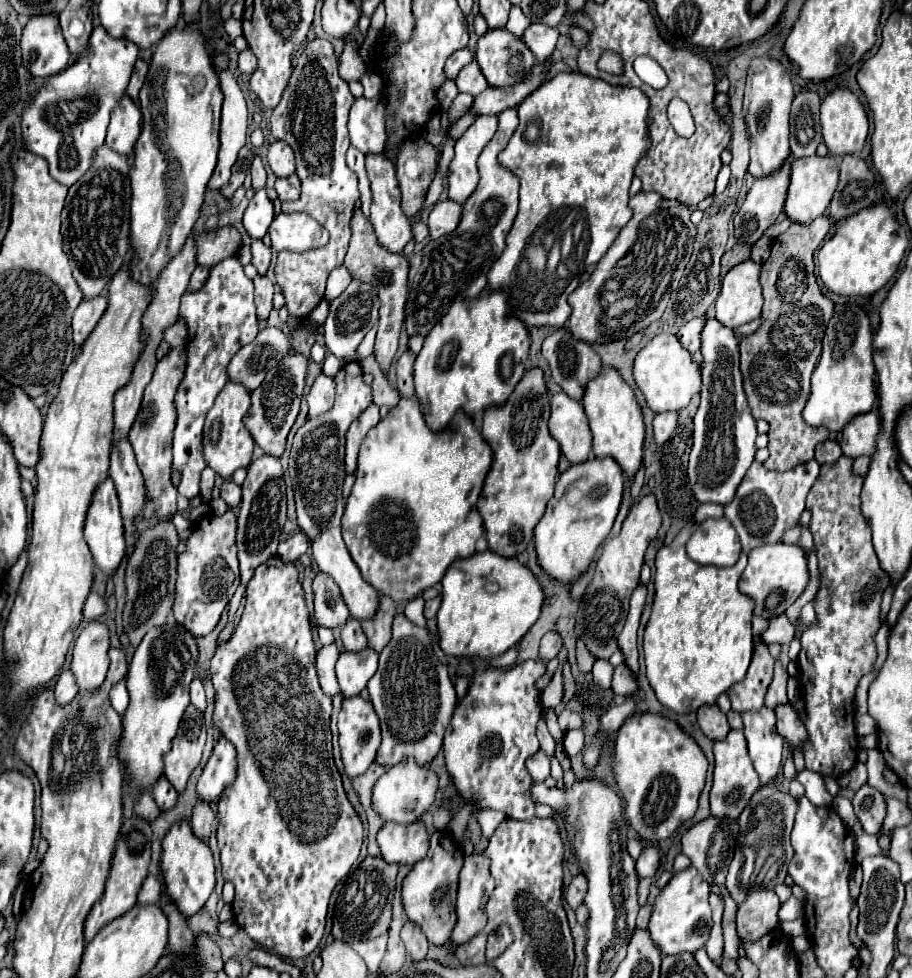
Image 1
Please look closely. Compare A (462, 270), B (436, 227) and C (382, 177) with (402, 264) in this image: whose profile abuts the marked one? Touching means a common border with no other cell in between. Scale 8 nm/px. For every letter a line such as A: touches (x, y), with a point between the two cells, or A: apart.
A: touches (404, 305)
B: apart
C: touches (378, 239)

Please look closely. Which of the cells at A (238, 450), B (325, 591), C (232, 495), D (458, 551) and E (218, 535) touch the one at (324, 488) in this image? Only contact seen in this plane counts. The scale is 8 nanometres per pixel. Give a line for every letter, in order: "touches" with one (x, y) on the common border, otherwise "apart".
A: apart
B: touches (339, 589)
C: apart
D: touches (350, 554)
E: apart

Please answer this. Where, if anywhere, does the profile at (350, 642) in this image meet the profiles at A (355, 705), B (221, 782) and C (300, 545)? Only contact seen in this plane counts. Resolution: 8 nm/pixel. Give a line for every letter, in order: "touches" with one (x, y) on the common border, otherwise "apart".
A: apart
B: apart
C: apart

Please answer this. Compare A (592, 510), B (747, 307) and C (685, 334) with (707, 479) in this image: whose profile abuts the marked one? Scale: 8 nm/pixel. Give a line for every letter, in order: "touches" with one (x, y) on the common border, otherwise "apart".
A: apart
B: touches (724, 324)
C: touches (700, 333)

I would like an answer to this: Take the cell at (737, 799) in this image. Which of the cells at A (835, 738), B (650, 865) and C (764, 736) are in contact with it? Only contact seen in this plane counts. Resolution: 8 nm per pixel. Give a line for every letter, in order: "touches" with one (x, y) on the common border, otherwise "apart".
A: apart
B: apart
C: touches (750, 758)

